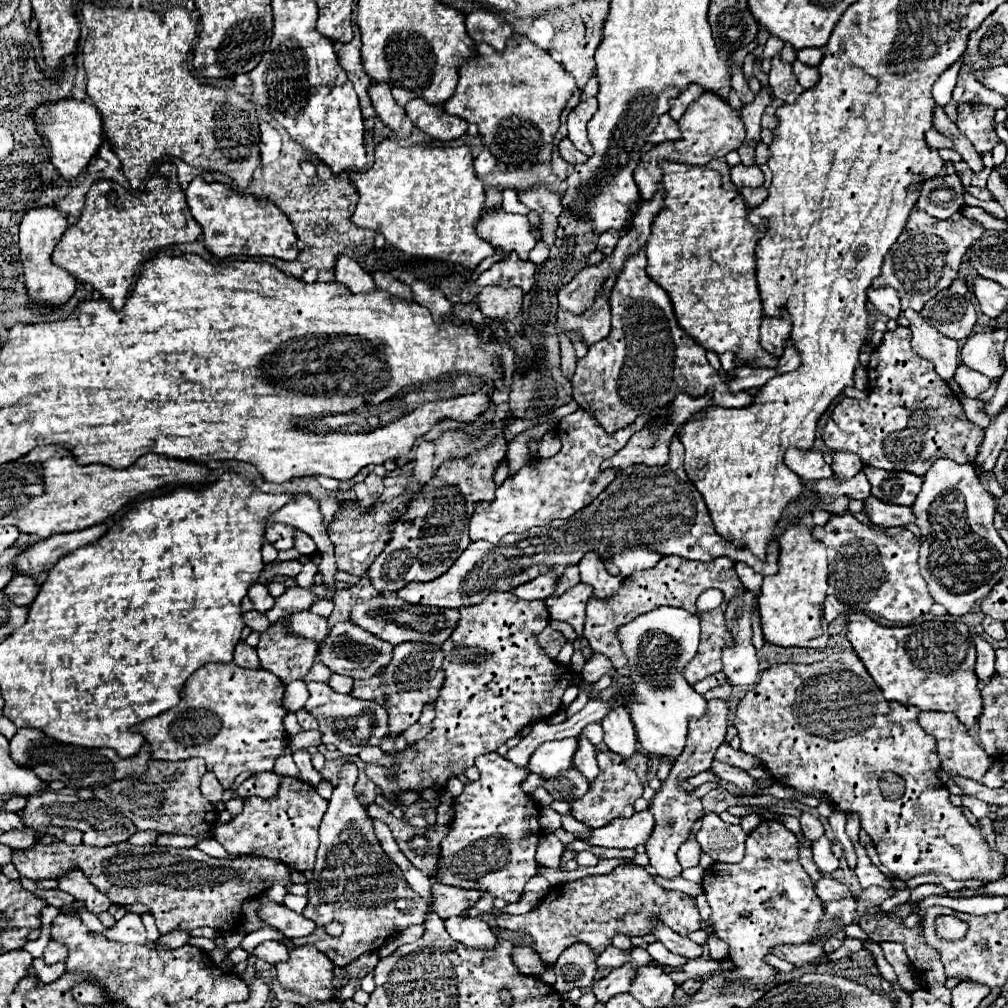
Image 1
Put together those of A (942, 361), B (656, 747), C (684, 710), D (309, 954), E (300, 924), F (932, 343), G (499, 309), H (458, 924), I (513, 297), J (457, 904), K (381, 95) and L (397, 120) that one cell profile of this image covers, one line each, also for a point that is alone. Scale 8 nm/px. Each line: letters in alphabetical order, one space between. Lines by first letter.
A F
B C
D
E
G I
H
J
K L

